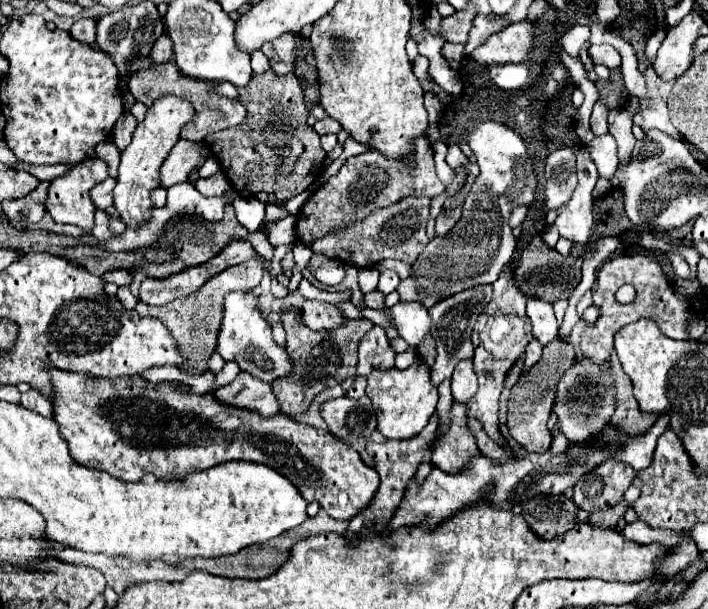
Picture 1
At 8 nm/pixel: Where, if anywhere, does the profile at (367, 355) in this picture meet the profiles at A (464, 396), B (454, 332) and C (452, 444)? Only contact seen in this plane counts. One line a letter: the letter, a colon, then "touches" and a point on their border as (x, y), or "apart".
A: apart
B: apart
C: apart

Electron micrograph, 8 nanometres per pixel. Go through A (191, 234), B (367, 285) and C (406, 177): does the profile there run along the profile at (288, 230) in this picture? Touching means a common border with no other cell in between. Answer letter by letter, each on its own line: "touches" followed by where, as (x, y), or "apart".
A: touches (268, 239)
B: apart
C: touches (295, 227)

